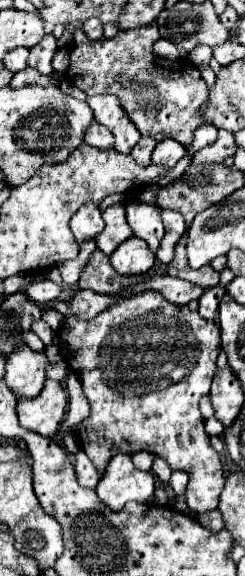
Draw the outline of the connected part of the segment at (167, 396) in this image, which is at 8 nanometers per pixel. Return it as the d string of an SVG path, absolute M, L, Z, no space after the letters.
M147 290L119 300L93 320L65 318L59 328L57 346L73 374L79 376L83 392L91 404L91 416L77 424L77 438L87 456L99 466L99 472L105 472L109 458L115 454L133 456L145 450L165 458L173 470L185 470L189 474L185 502L193 512L201 514L217 508L225 476L219 454L209 444L205 420L199 412L199 400L209 394L217 370L215 362L221 346L217 322L207 322L187 306L171 304L159 292Z

